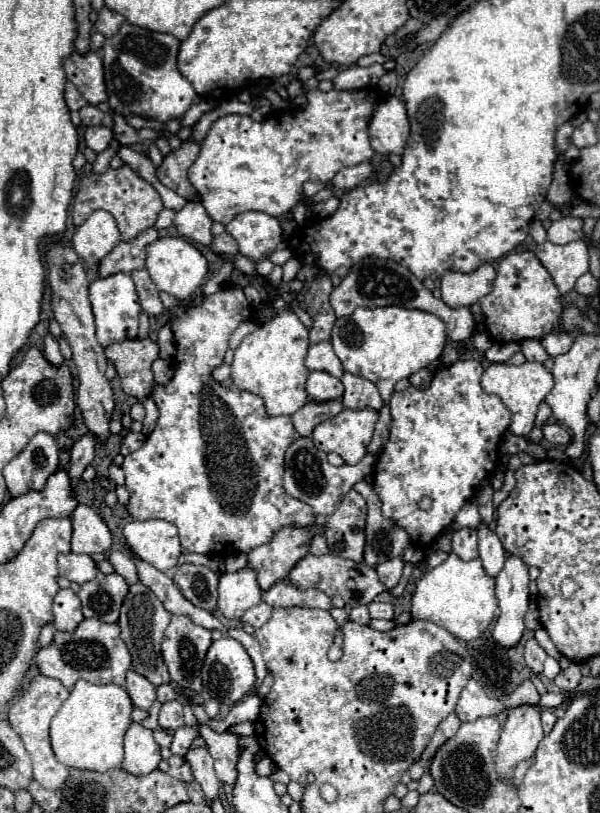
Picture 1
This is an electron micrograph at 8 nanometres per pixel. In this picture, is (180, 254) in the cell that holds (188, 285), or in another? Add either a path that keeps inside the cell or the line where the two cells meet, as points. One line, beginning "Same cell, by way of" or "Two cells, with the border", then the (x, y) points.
Same cell, by way of (179, 268)

